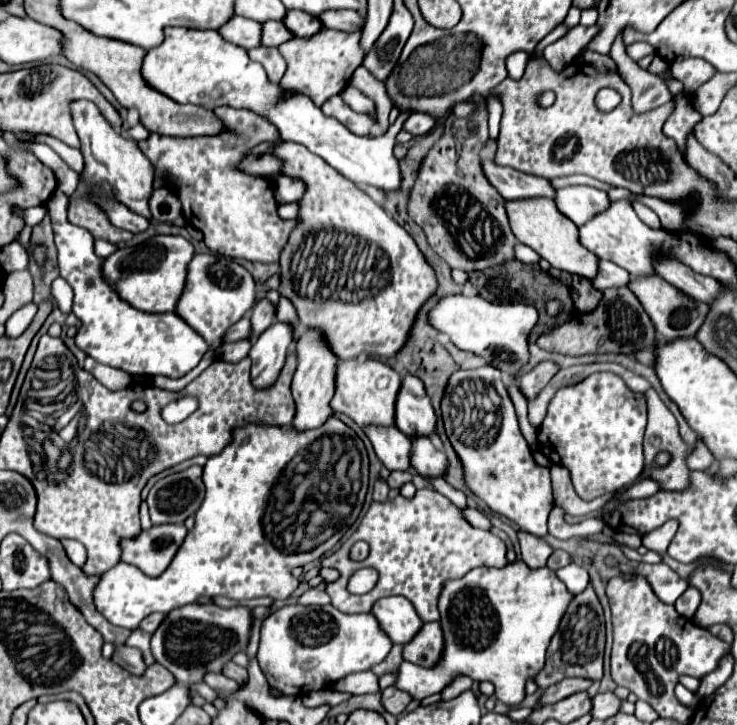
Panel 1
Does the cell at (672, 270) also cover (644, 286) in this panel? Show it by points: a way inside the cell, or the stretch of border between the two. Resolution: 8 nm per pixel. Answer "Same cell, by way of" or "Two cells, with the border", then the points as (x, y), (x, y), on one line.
Two cells, with the border (655, 274), (660, 275), (662, 279), (665, 279), (674, 287), (689, 295), (692, 299), (696, 298), (696, 301), (703, 301), (709, 304)

